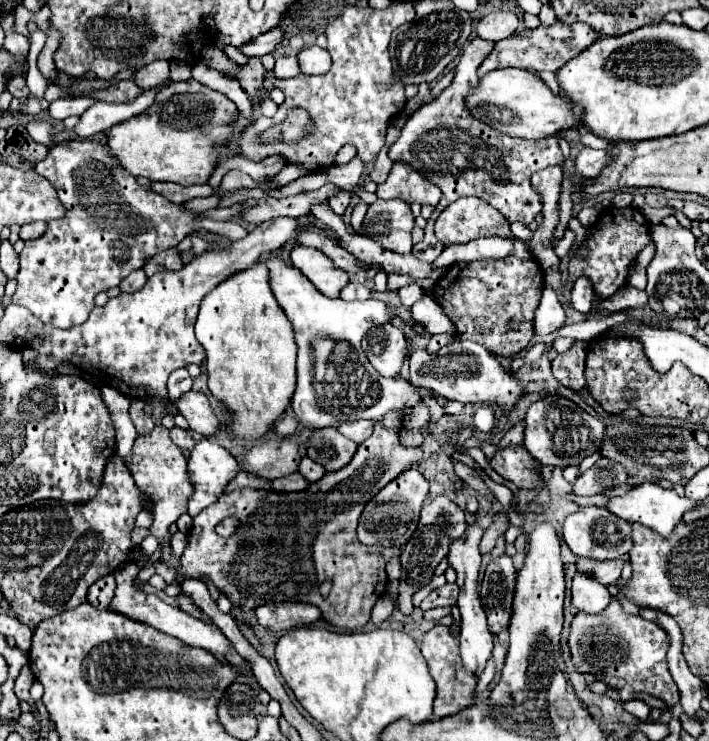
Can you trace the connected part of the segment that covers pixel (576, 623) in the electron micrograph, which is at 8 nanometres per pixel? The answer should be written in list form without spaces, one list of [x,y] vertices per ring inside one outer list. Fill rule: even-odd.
[[[611,600],[601,614],[577,612],[571,622],[569,650],[571,650],[575,670],[581,674],[593,674],[597,680],[617,690],[621,702],[635,700],[637,694],[645,692],[649,696],[661,698],[669,708],[679,703],[680,691],[675,686],[667,668],[667,648],[669,648],[669,634],[661,626],[657,626],[655,622],[643,620],[641,616],[623,612],[617,600]],[[623,650],[627,650],[627,656],[623,654]],[[619,664],[621,666],[627,664],[627,668],[617,672]]]

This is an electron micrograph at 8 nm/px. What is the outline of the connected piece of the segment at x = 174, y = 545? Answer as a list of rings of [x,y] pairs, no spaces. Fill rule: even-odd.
[[[183,532],[173,534],[173,538],[171,538],[171,552],[173,552],[173,556],[181,558],[185,546],[187,546],[187,538],[185,538],[185,534],[183,534]]]

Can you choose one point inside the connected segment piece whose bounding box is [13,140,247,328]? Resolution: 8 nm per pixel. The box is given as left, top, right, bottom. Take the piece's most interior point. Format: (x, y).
(112, 225)

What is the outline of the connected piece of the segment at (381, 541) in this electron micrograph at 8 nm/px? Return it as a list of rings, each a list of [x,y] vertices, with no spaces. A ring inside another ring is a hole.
[[[409,468],[403,476],[399,476],[397,480],[387,484],[381,492],[377,492],[377,496],[373,496],[373,500],[365,506],[357,526],[359,542],[367,546],[379,544],[383,548],[405,546],[419,524],[419,512],[427,496],[429,496],[429,482],[425,480],[423,474],[417,472],[417,468]]]

